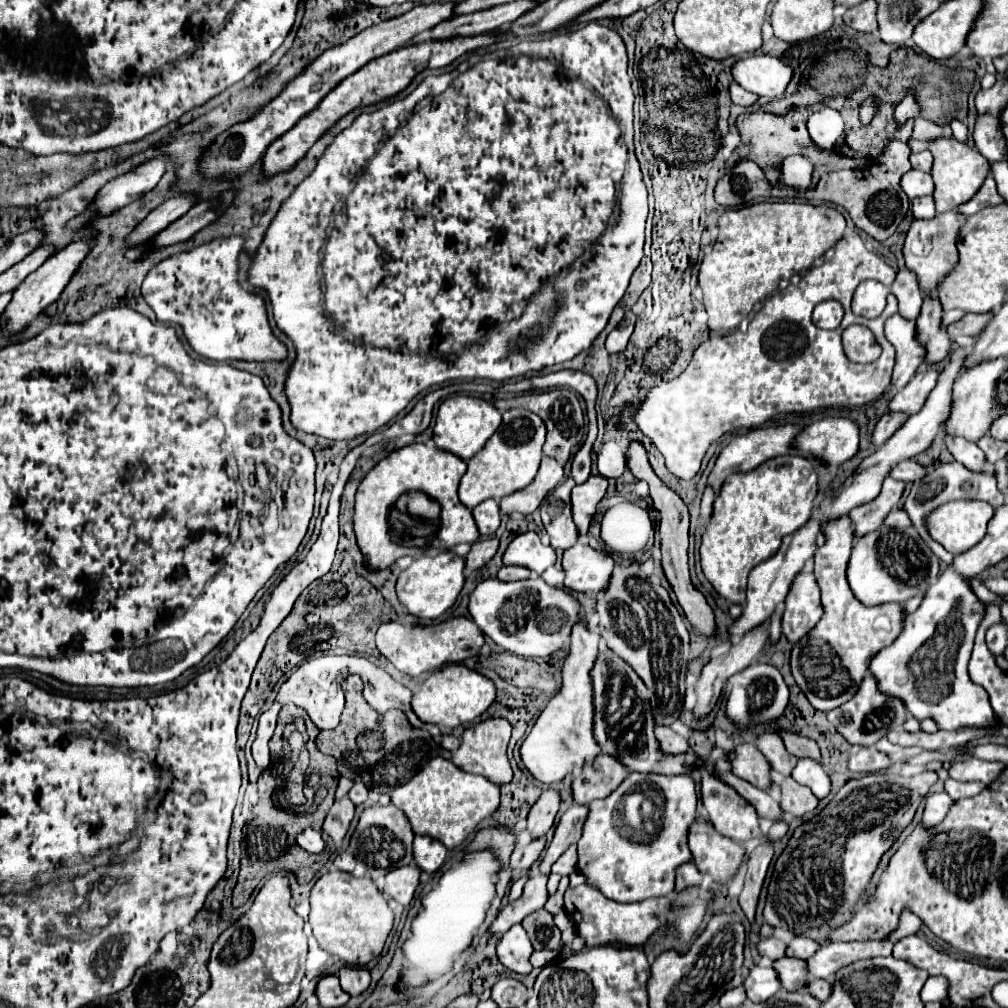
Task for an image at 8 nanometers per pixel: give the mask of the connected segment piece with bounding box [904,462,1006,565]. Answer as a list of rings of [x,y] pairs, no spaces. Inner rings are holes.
[[[952,462],[952,464],[944,464],[944,466],[940,466],[940,468],[932,470],[932,472],[928,472],[920,482],[914,482],[914,486],[912,486],[912,490],[910,490],[908,498],[906,498],[906,504],[904,504],[904,510],[908,512],[908,516],[910,516],[910,520],[912,520],[912,524],[914,524],[914,528],[918,530],[918,534],[924,538],[924,542],[928,542],[928,546],[932,548],[932,552],[934,552],[940,560],[948,562],[948,565],[952,564],[954,556],[950,552],[946,552],[940,544],[936,544],[936,542],[930,538],[930,534],[928,534],[928,530],[926,530],[926,524],[922,524],[922,522],[924,522],[926,516],[928,516],[932,510],[936,510],[938,506],[942,506],[942,504],[946,504],[946,502],[952,502],[952,500],[960,500],[960,498],[986,500],[986,502],[992,504],[994,508],[998,508],[998,506],[1002,506],[1002,504],[1006,502],[1004,494],[1002,494],[1002,492],[998,490],[998,486],[996,486],[994,474],[972,474],[972,470],[968,470],[966,466],[960,466],[958,462]]]

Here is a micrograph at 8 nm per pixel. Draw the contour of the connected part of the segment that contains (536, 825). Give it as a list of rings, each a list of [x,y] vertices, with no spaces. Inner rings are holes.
[[[544,790],[538,802],[528,812],[526,830],[532,834],[532,838],[542,838],[552,828],[558,808],[560,808],[560,794],[556,790]]]

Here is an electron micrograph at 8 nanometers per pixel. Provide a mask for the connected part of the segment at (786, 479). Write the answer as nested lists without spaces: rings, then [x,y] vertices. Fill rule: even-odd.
[[[778,456],[746,474],[732,474],[714,502],[714,514],[702,534],[700,564],[714,590],[730,604],[744,606],[750,570],[780,548],[780,538],[798,530],[812,514],[818,492],[814,462],[804,456]]]

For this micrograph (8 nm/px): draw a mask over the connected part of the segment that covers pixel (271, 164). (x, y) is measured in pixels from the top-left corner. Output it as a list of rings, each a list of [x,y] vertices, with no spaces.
[[[492,34],[450,38],[450,40],[428,40],[428,42],[420,42],[420,44],[408,44],[386,56],[374,58],[372,62],[362,66],[362,70],[358,70],[356,74],[350,74],[338,86],[334,86],[332,94],[328,94],[328,98],[324,98],[320,102],[320,106],[316,106],[316,110],[308,112],[296,126],[292,126],[286,134],[282,134],[276,142],[272,142],[268,146],[268,150],[264,152],[262,160],[260,160],[264,176],[276,176],[280,172],[290,172],[306,156],[306,152],[316,144],[316,140],[322,134],[326,134],[330,130],[330,126],[334,126],[340,118],[344,118],[354,108],[384,102],[384,100],[396,96],[398,92],[402,92],[410,84],[410,82],[402,82],[402,80],[412,80],[418,72],[428,70],[428,68],[444,68],[450,62],[454,62],[458,56],[462,56],[478,46],[488,46],[492,42],[494,42]]]

